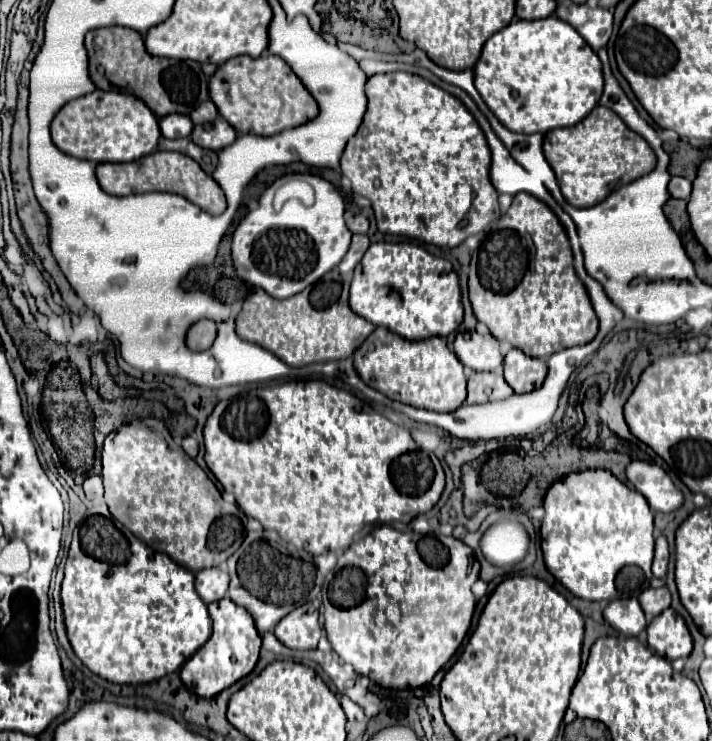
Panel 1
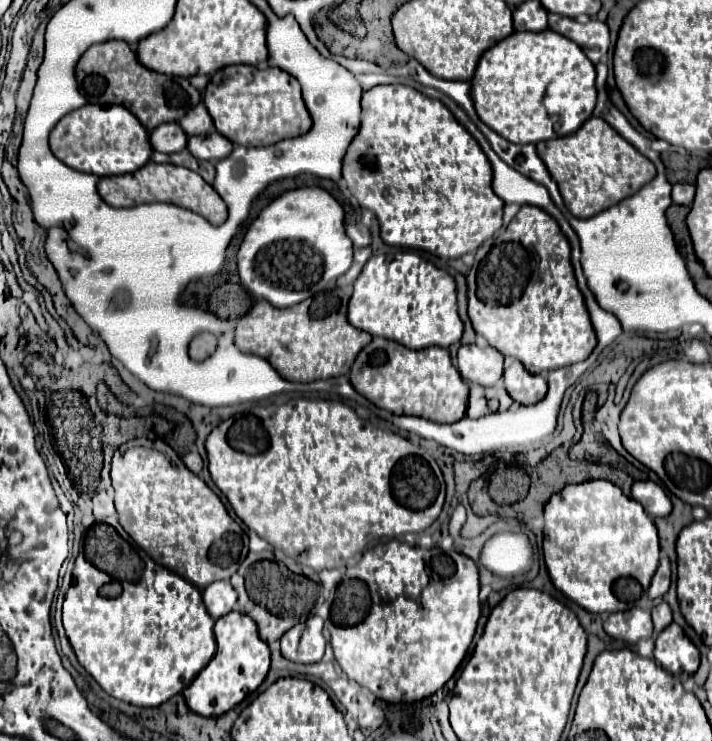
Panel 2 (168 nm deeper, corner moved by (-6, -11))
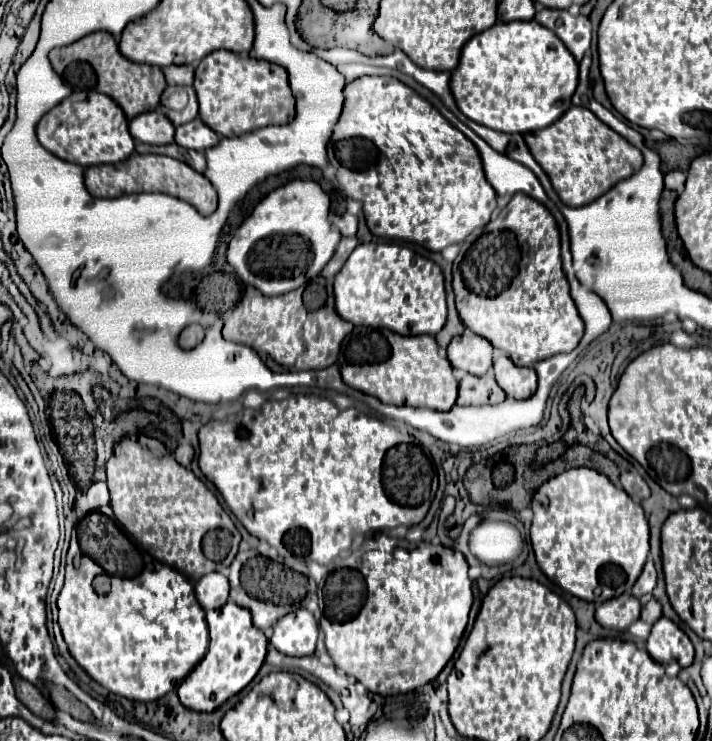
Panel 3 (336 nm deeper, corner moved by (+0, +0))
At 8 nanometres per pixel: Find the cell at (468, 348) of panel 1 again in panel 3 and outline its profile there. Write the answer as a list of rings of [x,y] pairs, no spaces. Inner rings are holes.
[[[466,329],[448,344],[448,362],[452,368],[462,368],[468,374],[486,374],[492,366],[492,344]]]

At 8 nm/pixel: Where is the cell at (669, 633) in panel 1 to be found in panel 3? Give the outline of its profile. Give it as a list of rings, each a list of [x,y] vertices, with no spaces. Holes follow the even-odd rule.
[[[662,616],[652,626],[652,632],[648,636],[648,654],[664,666],[678,662],[682,668],[686,668],[694,660],[694,646],[672,620]]]

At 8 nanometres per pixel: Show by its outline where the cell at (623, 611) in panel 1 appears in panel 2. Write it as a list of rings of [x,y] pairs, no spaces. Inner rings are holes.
[[[634,607],[630,611],[612,613],[604,621],[604,631],[612,637],[624,639],[628,643],[636,643],[640,639],[648,639],[652,635],[652,621],[650,613],[642,611],[640,607]]]

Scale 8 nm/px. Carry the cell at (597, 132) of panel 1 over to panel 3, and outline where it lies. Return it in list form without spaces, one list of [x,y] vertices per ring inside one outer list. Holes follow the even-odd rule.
[[[580,106],[566,110],[554,124],[524,134],[524,140],[566,206],[590,204],[614,184],[638,172],[644,162],[638,148],[600,122],[590,110]]]

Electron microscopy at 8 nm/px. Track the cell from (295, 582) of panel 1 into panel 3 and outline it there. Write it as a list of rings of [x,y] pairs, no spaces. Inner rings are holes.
[[[240,552],[230,566],[230,600],[248,608],[254,626],[260,630],[272,628],[282,616],[300,610],[308,598],[308,574],[296,572],[282,562],[260,556],[258,552]]]

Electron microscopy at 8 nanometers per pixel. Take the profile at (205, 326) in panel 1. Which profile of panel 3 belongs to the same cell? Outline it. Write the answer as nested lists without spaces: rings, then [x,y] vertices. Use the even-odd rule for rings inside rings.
[[[192,324],[188,328],[184,328],[178,336],[178,346],[184,350],[192,350],[196,348],[200,342],[204,340],[204,328],[198,324]]]

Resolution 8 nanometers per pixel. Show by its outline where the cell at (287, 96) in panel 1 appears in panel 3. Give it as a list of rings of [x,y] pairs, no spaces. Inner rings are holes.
[[[228,50],[210,52],[200,60],[196,66],[194,90],[202,122],[220,136],[240,136],[262,126],[288,124],[296,114],[288,74],[282,66],[266,60],[240,58]]]

